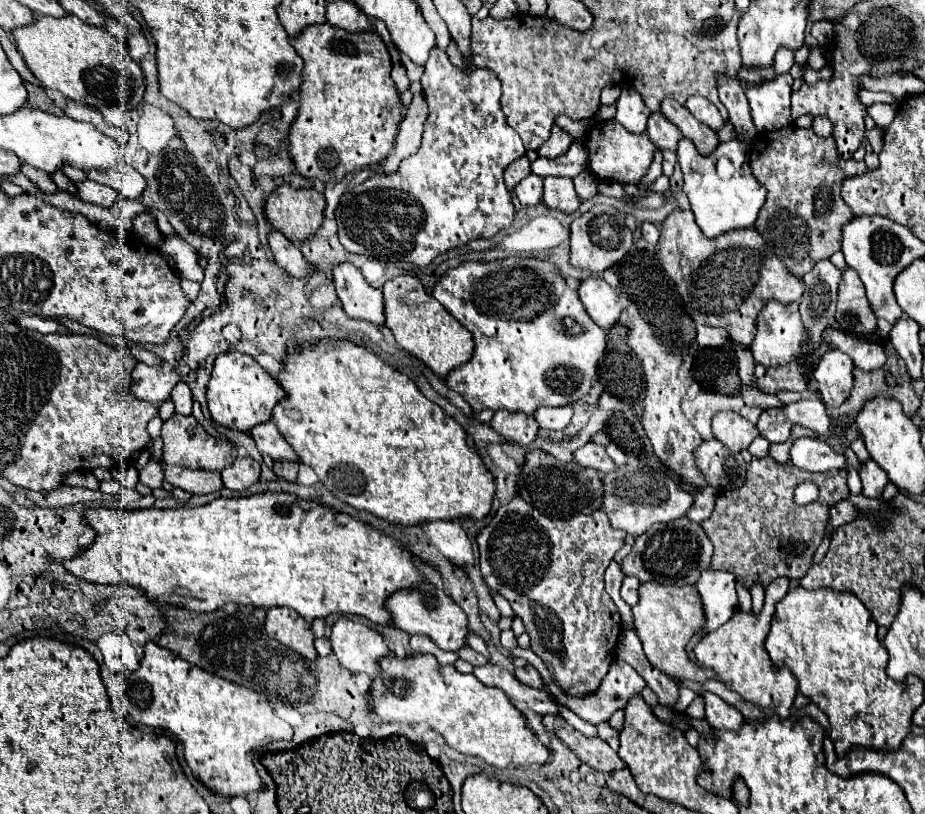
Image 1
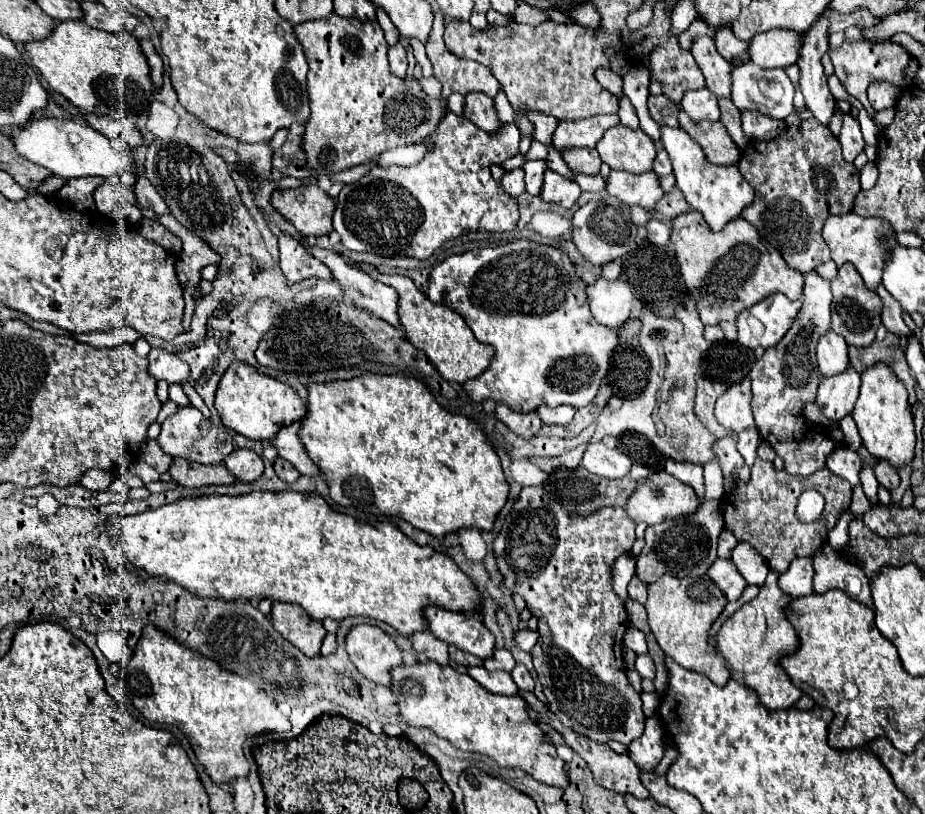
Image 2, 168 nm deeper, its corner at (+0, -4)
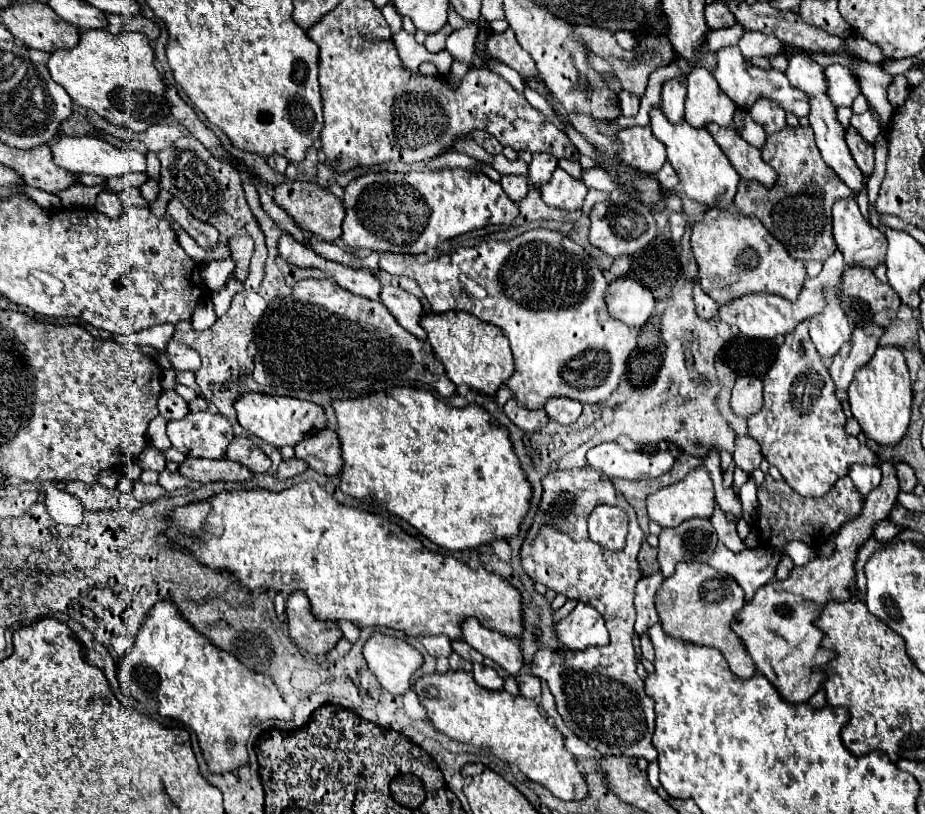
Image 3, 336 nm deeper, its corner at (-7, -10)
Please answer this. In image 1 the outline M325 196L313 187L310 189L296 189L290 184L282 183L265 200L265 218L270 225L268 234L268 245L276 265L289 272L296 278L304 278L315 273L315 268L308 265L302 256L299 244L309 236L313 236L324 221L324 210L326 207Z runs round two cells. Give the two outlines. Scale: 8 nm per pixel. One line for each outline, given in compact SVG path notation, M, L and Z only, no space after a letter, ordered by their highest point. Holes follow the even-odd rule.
M282 183L265 200L265 218L270 229L278 230L284 234L288 241L299 245L309 236L313 236L324 221L324 210L326 207L325 196L320 194L313 187L310 189L296 189L290 184Z
M270 229L268 234L268 245L276 265L289 272L291 276L296 278L304 278L315 273L315 268L308 265L307 261L302 256L299 245L288 241L284 234L278 230Z

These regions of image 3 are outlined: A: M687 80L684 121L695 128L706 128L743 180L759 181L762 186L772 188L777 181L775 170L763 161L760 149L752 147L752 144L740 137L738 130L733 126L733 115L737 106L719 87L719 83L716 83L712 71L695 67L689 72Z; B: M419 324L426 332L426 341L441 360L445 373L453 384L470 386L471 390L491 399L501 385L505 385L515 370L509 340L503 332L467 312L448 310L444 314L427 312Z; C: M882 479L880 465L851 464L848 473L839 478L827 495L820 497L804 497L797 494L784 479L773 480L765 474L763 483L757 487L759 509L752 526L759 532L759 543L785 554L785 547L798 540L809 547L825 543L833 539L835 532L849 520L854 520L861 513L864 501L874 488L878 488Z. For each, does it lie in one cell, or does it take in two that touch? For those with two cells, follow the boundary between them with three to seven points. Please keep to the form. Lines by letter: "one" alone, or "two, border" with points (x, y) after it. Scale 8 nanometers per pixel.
A: two, border (732, 126), (723, 126), (709, 122), (703, 127)
B: one
C: two, border (846, 474), (858, 494), (864, 500)

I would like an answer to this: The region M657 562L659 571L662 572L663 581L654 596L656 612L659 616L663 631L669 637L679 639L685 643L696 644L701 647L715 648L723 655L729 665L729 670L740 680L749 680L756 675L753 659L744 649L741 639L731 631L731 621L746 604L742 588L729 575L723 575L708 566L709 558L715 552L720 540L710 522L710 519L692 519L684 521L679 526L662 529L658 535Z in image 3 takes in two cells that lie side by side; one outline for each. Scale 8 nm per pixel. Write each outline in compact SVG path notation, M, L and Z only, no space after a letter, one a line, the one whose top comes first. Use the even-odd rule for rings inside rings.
M710 519L684 521L679 526L662 529L658 537L657 562L665 579L675 573L679 563L708 563L720 543Z
M679 563L675 573L667 577L658 588L654 604L661 627L669 637L701 647L715 648L725 658L732 674L740 680L749 680L757 674L753 659L747 654L741 639L731 631L731 621L746 604L742 588L731 576L720 574L708 563Z

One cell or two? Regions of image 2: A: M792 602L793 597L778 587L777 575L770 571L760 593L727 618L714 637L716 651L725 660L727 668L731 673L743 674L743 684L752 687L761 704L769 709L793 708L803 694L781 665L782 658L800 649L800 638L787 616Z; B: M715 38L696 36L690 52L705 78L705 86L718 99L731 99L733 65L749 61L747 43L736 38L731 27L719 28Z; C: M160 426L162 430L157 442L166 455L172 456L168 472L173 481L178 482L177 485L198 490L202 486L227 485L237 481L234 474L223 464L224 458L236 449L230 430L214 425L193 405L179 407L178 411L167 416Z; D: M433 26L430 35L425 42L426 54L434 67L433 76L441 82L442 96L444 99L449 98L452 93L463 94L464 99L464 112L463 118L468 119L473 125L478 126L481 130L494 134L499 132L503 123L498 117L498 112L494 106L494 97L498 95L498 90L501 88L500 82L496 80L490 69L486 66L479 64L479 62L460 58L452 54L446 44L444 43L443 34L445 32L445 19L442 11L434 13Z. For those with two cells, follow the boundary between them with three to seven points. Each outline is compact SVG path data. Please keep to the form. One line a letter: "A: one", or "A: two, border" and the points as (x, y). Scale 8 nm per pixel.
A: one
B: two, border (715, 38), (714, 42), (719, 53), (732, 65)
C: two, border (173, 459), (176, 456), (180, 456), (206, 464), (222, 462)
D: two, border (464, 95), (468, 91), (483, 91), (493, 97)

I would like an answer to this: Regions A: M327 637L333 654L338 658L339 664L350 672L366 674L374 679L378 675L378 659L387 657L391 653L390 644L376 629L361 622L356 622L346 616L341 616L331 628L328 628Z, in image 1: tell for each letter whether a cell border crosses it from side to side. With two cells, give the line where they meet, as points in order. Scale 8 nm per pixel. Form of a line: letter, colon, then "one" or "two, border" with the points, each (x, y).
A: one

